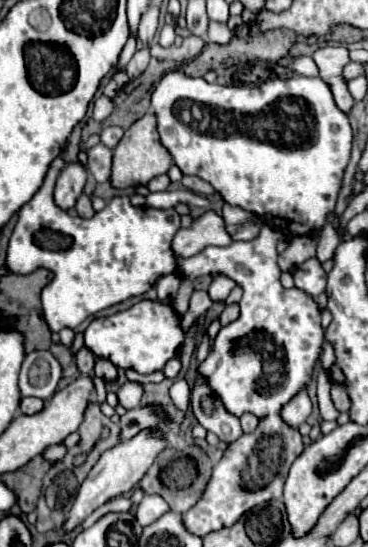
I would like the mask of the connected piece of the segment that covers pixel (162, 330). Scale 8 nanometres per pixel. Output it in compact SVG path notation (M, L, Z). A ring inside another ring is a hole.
M138 302L132 308L108 318L96 318L84 330L84 346L96 356L106 358L118 368L132 368L140 374L152 374L162 370L164 364L174 358L176 348L182 344L180 322L172 306L160 302Z

